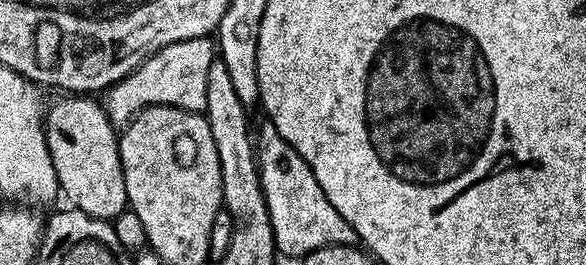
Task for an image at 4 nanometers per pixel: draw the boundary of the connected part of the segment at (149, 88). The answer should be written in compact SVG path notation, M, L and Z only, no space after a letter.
M210 37L184 39L184 43L172 43L156 55L152 55L134 73L118 81L109 90L110 98L104 101L111 122L129 122L148 105L171 105L202 113L205 107L205 88L209 64L216 58L216 45Z

